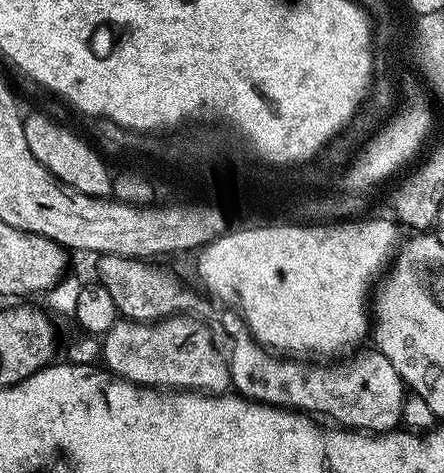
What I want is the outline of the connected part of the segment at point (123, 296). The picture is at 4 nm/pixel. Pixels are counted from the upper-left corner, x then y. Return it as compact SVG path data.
M102 256L99 257L95 261L96 264L96 276L95 279L102 286L106 286L106 290L110 294L110 298L114 298L114 306L116 307L117 313L123 319L126 320L137 320L138 322L142 322L143 324L153 324L155 320L165 320L167 316L195 316L197 320L203 320L205 322L213 322L212 320L216 320L216 324L214 323L214 332L217 337L225 336L228 339L228 352L226 348L226 356L228 359L228 373L230 374L230 378L232 379L231 387L234 389L235 395L243 396L245 400L253 400L255 404L269 404L270 406L274 406L275 408L291 408L293 412L302 412L305 414L311 414L313 417L321 418L320 416L325 416L325 421L331 422L333 425L339 426L345 430L355 430L357 432L363 432L365 434L383 434L385 432L391 432L393 429L400 424L400 415L402 414L402 402L404 401L404 397L406 395L406 385L404 380L398 374L398 370L394 370L394 366L390 366L390 358L386 358L382 355L381 352L375 350L369 350L369 352L364 352L365 350L356 350L351 353L347 358L341 359L339 361L340 368L332 368L336 366L320 366L324 368L307 368L307 363L301 362L296 358L281 358L277 353L264 348L257 340L252 337L250 334L250 330L246 326L246 322L243 318L240 317L240 313L227 307L220 306L217 307L215 303L207 295L201 294L199 291L191 292L190 289L187 288L186 285L183 284L182 281L179 280L176 276L171 276L168 272L163 272L160 268L155 268L155 263L149 262L144 258L137 258L135 256Z

